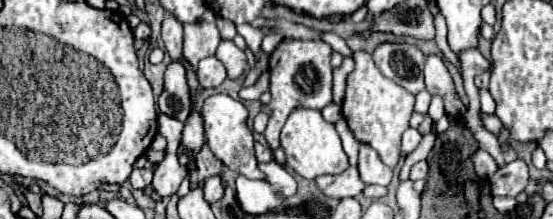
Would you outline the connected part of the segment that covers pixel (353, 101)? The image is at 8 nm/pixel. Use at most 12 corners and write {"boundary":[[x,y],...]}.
{"boundary":[[354,52],[342,114],[352,134],[386,166],[414,96]]}

